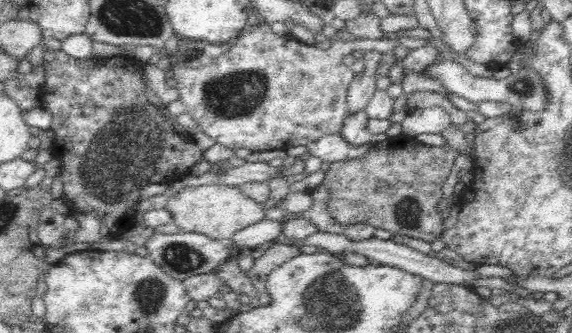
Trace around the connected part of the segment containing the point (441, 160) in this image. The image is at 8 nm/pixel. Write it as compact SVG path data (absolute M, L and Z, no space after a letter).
M406 134L384 137L384 141L386 150L371 149L361 158L330 163L323 180L329 190L325 208L338 224L366 223L431 245L446 230L438 204L444 196L442 185L459 152L449 146L427 146Z

